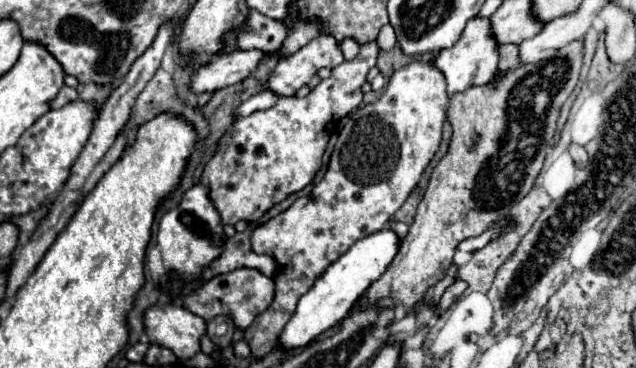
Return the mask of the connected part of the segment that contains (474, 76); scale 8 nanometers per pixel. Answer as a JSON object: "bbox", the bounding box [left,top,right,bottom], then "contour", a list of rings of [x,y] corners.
{"bbox":[434,16,500,96],"contour":[[[480,16],[472,18],[466,24],[460,42],[456,42],[448,50],[440,50],[436,60],[434,60],[434,64],[446,76],[448,94],[454,96],[456,92],[462,92],[462,90],[466,90],[470,86],[480,86],[480,84],[490,82],[494,78],[496,70],[498,70],[498,48],[500,48],[500,44],[496,42],[496,38],[492,38],[492,22],[490,22],[490,18],[480,18]]]}

